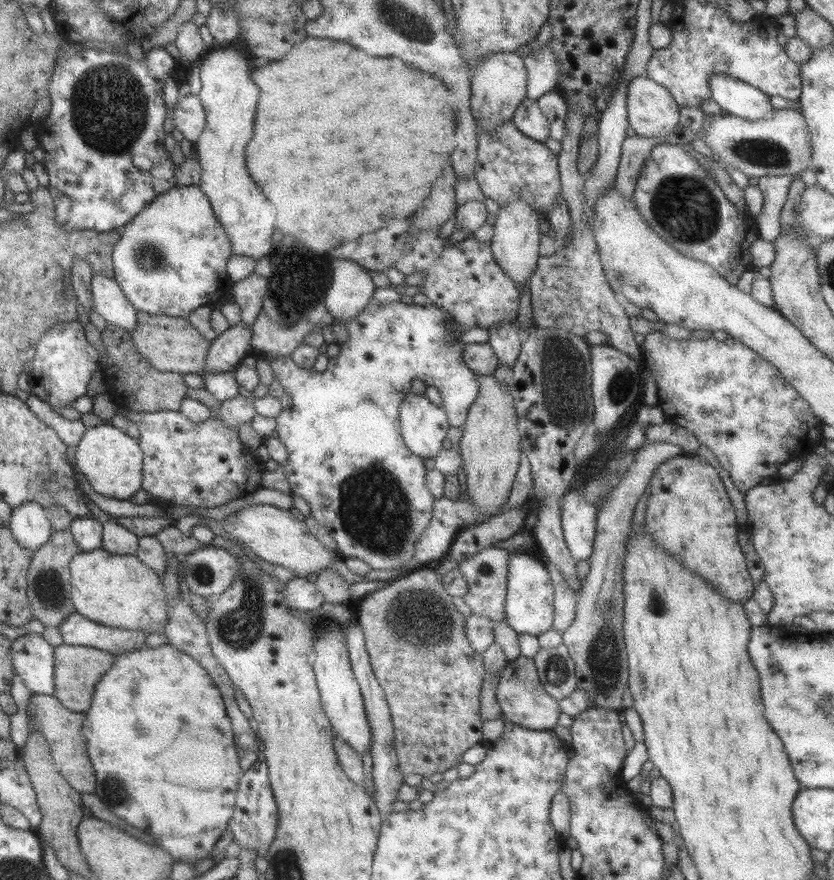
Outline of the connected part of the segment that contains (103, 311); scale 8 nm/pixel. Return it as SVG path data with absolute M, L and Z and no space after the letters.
M93 273L90 291L95 312L111 327L121 328L131 334L137 325L137 311L125 299L115 280Z

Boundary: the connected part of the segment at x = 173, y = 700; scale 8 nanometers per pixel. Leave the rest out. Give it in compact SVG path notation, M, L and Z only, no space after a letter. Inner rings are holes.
M169 643L160 647L145 647L134 651L115 655L115 661L109 670L105 671L99 681L95 683L93 697L91 697L91 708L87 710L83 728L81 728L81 736L89 754L89 760L95 768L95 778L97 778L97 790L95 794L101 798L101 802L121 820L125 820L127 824L143 830L145 834L149 834L167 854L170 854L173 860L179 862L194 863L209 856L213 850L213 844L219 840L224 833L228 821L231 819L232 811L235 807L235 797L238 790L238 783L243 772L237 764L237 754L235 754L232 726L225 710L221 692L207 671L196 661L193 660L185 652L177 650Z

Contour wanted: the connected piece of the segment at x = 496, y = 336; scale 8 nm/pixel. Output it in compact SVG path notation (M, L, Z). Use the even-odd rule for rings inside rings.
M512 323L495 324L488 329L489 347L493 350L498 364L512 368L517 356L519 356L520 345L517 332L511 328Z

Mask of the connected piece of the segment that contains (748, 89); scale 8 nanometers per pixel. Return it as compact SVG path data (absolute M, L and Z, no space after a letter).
M711 74L709 91L711 91L710 97L724 110L725 114L749 120L749 122L769 118L775 109L769 103L770 96L733 76Z

